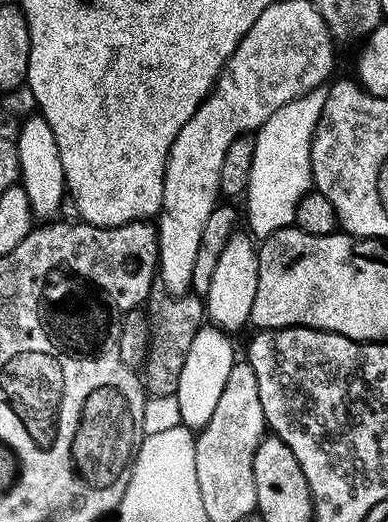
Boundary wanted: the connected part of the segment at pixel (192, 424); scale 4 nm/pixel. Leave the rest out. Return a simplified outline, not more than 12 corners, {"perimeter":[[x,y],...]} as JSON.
{"perimeter":[[202,325],[179,372],[181,425],[199,432],[235,361],[228,333]]}

